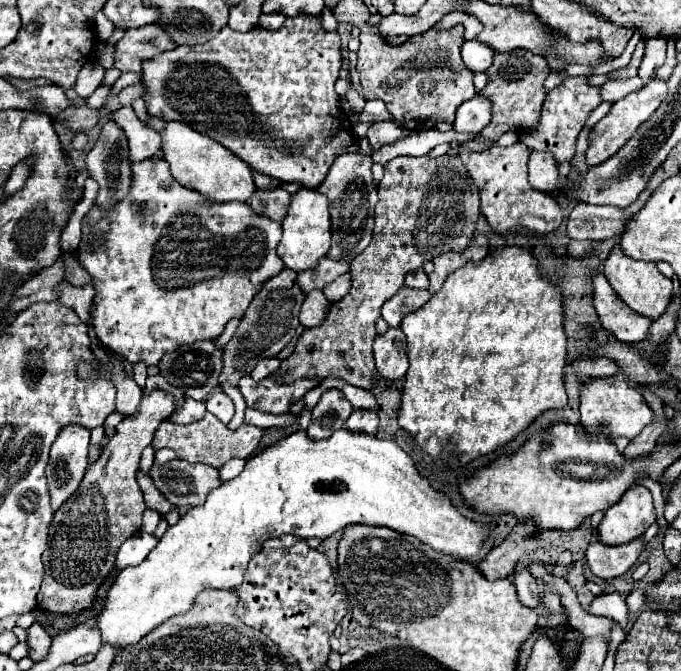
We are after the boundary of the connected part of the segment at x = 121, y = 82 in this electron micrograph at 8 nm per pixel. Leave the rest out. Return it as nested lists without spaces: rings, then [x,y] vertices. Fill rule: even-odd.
[[[123,72],[113,84],[113,94],[119,94],[129,84],[139,84],[139,74],[137,72]]]

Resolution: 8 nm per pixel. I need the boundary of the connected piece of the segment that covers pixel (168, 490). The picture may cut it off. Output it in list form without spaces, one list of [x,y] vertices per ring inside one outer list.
[[[179,458],[165,464],[153,464],[149,478],[175,506],[199,506],[205,502],[207,494],[221,484],[217,468],[201,462],[191,464]]]

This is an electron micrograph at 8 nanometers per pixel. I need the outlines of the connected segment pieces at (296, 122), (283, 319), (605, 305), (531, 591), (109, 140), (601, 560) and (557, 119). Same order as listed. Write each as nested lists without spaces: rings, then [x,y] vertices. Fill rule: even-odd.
[[[297,16],[287,18],[275,32],[255,26],[241,34],[225,26],[213,40],[201,46],[177,46],[175,50],[161,52],[155,58],[145,60],[141,86],[147,90],[143,100],[151,116],[189,124],[193,130],[223,144],[253,170],[279,182],[297,182],[305,188],[317,188],[341,152],[359,150],[359,138],[345,112],[339,108],[339,96],[333,90],[333,84],[339,78],[339,68],[339,34],[325,32],[319,16]],[[211,84],[235,84],[235,88],[217,88]]]
[[[283,270],[281,274],[265,282],[261,292],[249,304],[233,338],[223,348],[223,370],[219,384],[231,382],[233,386],[237,386],[237,380],[241,380],[241,376],[249,376],[261,358],[275,358],[285,348],[299,326],[299,308],[303,300],[305,292],[297,284],[297,274],[291,270]]]
[[[597,270],[593,274],[593,306],[601,326],[613,334],[619,342],[641,342],[647,338],[653,320],[633,312],[611,288],[605,274]]]
[[[523,566],[515,568],[513,584],[517,588],[517,594],[519,594],[519,600],[521,600],[523,606],[529,606],[529,608],[539,608],[541,606],[541,586],[529,574],[527,568],[523,568]]]
[[[107,122],[103,126],[101,138],[97,140],[97,144],[87,154],[85,168],[87,168],[89,176],[99,184],[99,192],[97,192],[95,202],[93,202],[95,206],[99,206],[99,208],[113,208],[113,204],[117,204],[117,200],[123,200],[129,194],[131,162],[129,162],[127,136],[125,136],[125,132],[115,122]]]
[[[633,540],[621,546],[605,546],[601,542],[593,542],[585,552],[585,560],[593,576],[611,580],[625,574],[643,552],[645,544],[641,540]]]
[[[589,74],[583,76],[569,76],[565,78],[557,88],[553,88],[541,108],[539,124],[537,128],[519,134],[521,142],[531,148],[531,150],[549,150],[553,152],[555,160],[559,164],[571,160],[575,156],[575,144],[577,136],[583,130],[589,114],[603,102],[601,98],[601,86],[591,86],[589,84]]]

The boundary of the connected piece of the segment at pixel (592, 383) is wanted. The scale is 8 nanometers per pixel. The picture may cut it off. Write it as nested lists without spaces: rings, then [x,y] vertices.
[[[625,374],[609,378],[585,378],[579,390],[579,412],[581,412],[581,424],[585,428],[597,428],[601,424],[609,426],[611,438],[625,436],[633,440],[647,424],[653,422],[653,410],[645,404],[639,390],[631,386]]]

